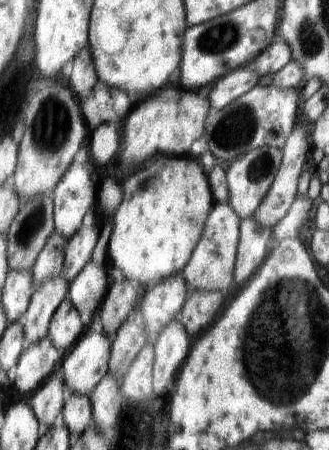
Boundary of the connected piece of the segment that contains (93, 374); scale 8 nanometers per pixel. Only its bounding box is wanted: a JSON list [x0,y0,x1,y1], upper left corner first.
[63,329,112,397]

